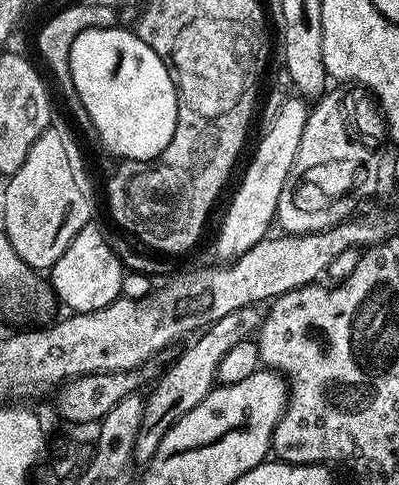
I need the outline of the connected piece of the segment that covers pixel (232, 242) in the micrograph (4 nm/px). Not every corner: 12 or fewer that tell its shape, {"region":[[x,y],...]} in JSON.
{"region":[[299,96],[271,114],[224,213],[227,263],[269,236],[309,132]]}

